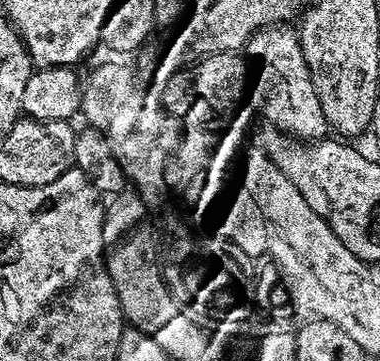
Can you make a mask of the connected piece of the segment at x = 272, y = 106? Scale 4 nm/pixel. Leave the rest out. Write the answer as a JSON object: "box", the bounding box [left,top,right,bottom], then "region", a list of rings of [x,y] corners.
{"box":[248,23,330,139],"region":[[[285,23],[271,25],[259,30],[248,42],[248,56],[257,57],[257,97],[261,100],[261,111],[270,126],[276,126],[293,137],[321,139],[330,132],[327,119],[323,115],[323,103],[319,103],[319,95],[315,95],[315,83],[311,79],[307,59],[301,50],[298,30],[288,28],[291,27]]]}

